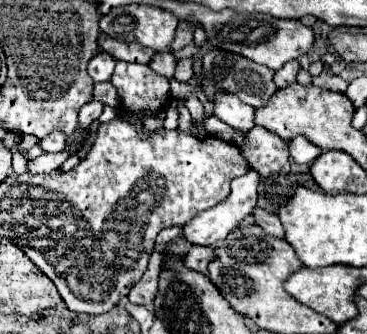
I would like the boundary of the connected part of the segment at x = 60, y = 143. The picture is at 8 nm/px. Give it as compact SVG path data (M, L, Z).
M54 131L54 133L50 133L48 137L44 137L44 139L40 141L40 145L42 145L44 151L48 151L48 153L56 153L56 151L62 151L62 149L64 149L64 145L66 145L66 137L62 137L62 133Z

